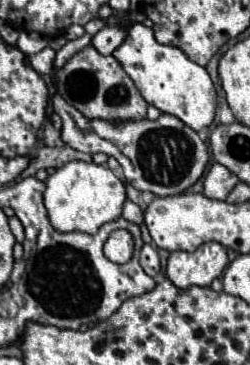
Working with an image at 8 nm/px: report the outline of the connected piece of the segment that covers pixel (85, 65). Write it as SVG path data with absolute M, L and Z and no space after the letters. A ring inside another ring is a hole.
M85 46L77 52L67 64L55 72L57 92L77 110L83 112L85 118L109 120L109 122L127 122L127 120L143 120L147 114L147 102L135 88L133 80L125 74L115 56L103 56L93 46Z

